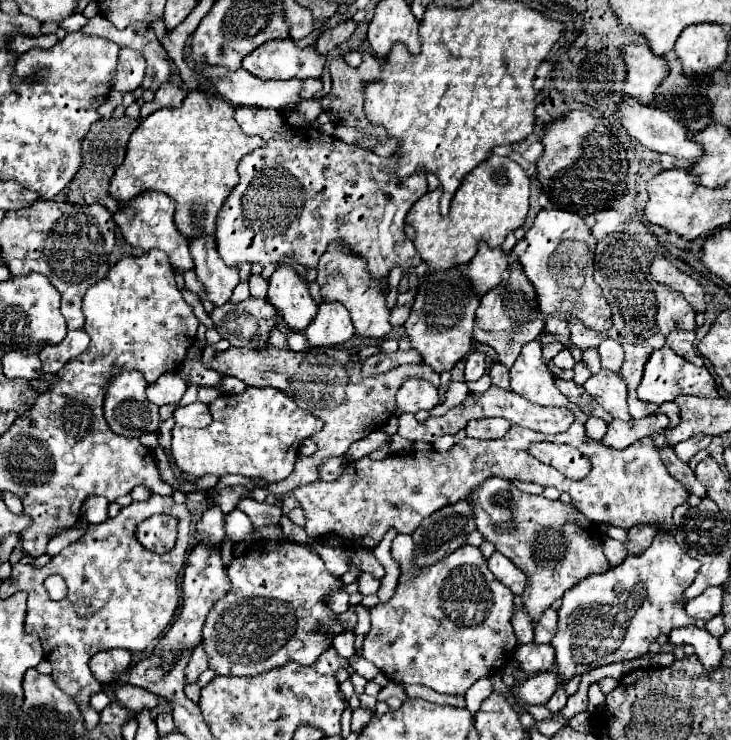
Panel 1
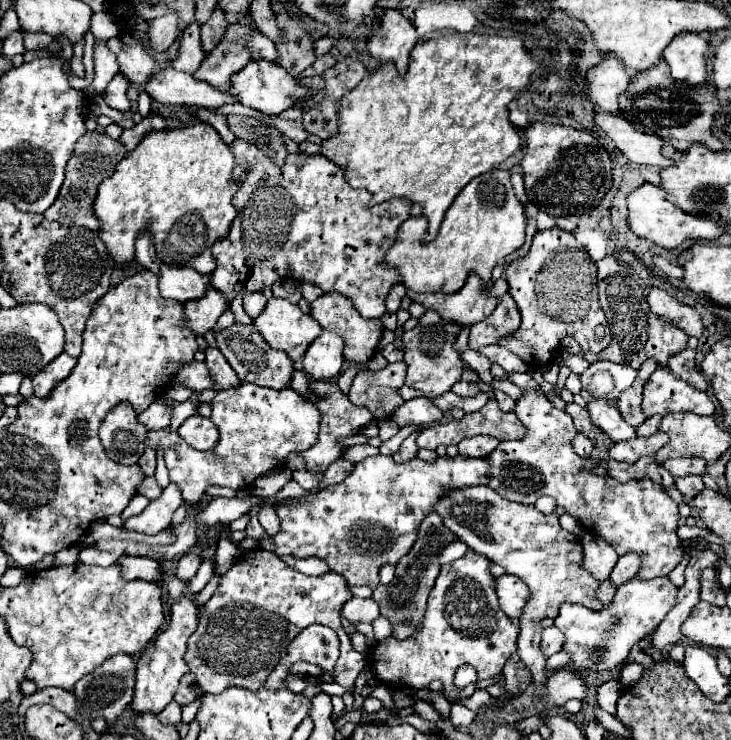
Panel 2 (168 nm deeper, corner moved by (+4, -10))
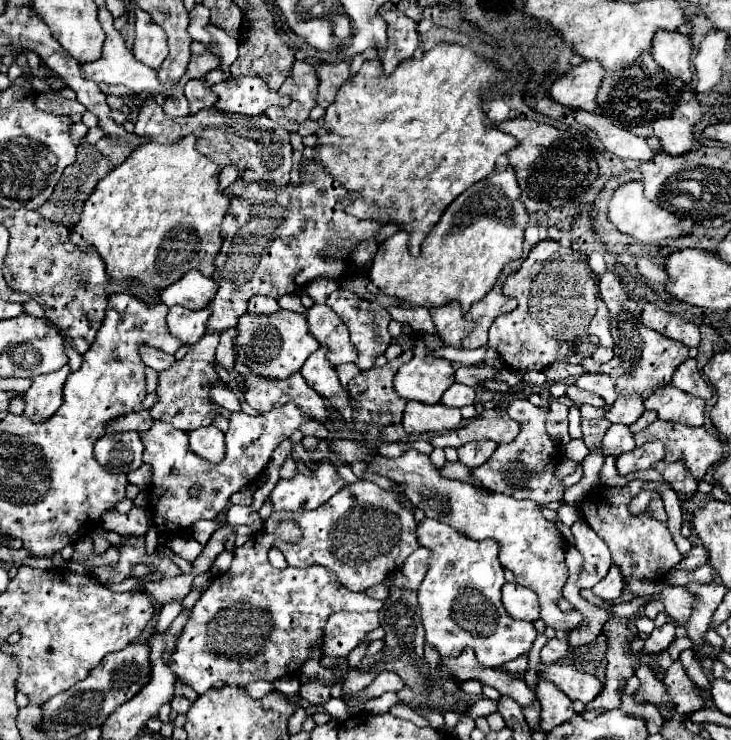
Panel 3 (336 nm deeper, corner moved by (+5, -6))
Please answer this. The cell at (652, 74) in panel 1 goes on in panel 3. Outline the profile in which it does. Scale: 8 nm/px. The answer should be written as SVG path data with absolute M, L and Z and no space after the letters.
M597 60L581 62L553 84L551 98L573 110L597 112L597 92L601 80L603 80L601 62Z

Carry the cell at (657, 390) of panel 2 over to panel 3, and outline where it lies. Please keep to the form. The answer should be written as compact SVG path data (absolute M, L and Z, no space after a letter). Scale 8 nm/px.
M673 384L659 386L645 398L645 410L655 410L661 420L683 422L689 426L701 426L705 414L705 400L685 394Z

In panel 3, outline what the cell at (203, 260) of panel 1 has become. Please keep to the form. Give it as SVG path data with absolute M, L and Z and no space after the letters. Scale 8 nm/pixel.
M173 306L167 314L167 324L173 336L181 338L183 344L193 346L205 334L209 316L211 316L209 308L187 310L183 306Z

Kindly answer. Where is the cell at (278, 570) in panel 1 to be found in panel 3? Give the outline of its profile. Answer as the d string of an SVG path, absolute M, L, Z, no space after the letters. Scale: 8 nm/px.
M261 532L253 534L243 546L235 548L233 564L227 572L213 578L209 588L191 608L191 618L183 628L183 634L177 642L175 652L171 654L169 664L181 682L189 684L197 694L205 694L217 682L247 686L257 680L279 680L287 676L289 664L291 674L295 674L311 654L311 648L323 648L325 624L331 614L341 610L379 610L381 600L373 600L363 592L351 592L341 586L325 566L307 566L307 568L285 568L277 570L269 564L267 552L271 550L273 534Z

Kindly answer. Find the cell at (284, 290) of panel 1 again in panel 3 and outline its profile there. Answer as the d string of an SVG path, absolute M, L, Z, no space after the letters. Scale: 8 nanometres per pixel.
M279 310L275 314L243 314L239 318L239 336L235 340L235 348L241 346L245 354L249 354L249 366L257 370L259 374L265 374L269 378L287 378L289 374L297 372L303 362L319 348L319 342L309 332L305 314L291 312L291 310Z

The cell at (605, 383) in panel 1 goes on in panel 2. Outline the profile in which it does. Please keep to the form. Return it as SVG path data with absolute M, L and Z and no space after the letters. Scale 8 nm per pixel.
M592 400L588 402L588 412L592 422L608 434L608 438L612 442L622 442L622 440L630 440L636 436L634 428L630 428L624 418L618 414L618 408L608 406L606 400Z

